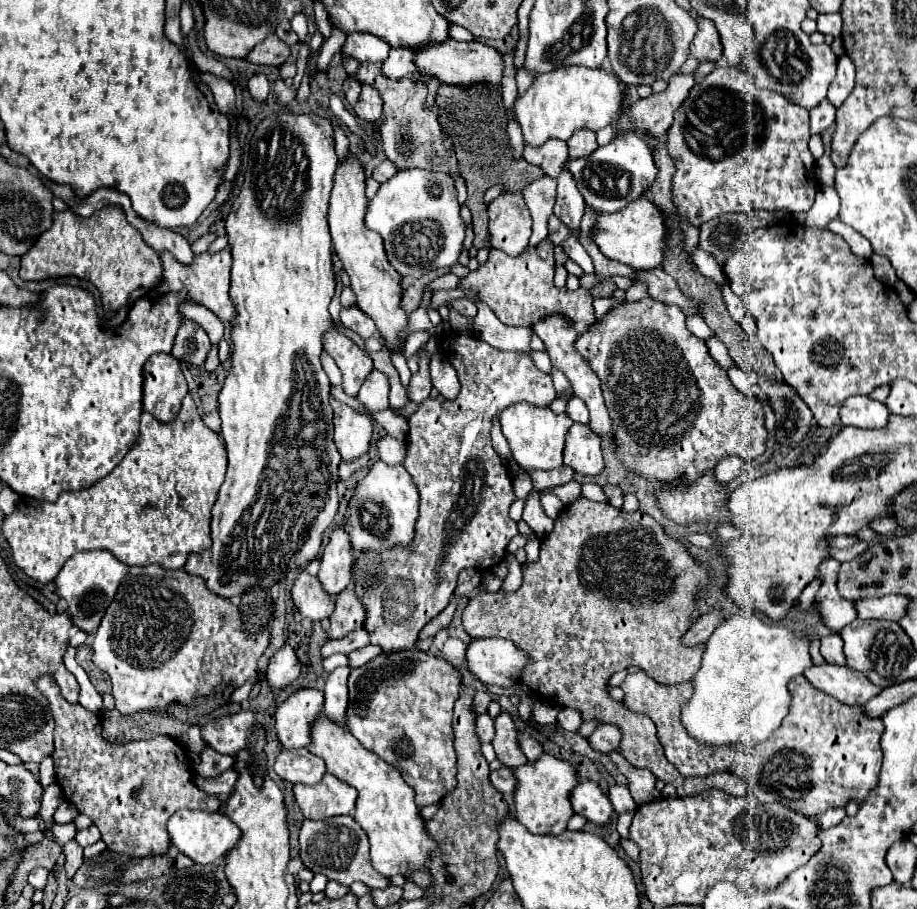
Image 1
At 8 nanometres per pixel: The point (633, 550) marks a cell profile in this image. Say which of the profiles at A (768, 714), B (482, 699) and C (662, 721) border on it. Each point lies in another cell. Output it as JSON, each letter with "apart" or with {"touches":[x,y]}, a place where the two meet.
{"A":{"touches":[698,664]},"B":"apart","C":{"touches":[669,760]}}

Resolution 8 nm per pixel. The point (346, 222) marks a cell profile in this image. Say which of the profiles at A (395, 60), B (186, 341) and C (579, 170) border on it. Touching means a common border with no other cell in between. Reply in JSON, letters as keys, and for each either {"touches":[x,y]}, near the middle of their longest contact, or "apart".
{"A":"apart","B":"apart","C":"apart"}

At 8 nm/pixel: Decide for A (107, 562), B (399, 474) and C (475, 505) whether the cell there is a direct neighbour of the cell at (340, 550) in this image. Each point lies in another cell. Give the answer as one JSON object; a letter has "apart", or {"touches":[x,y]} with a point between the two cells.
{"A":"apart","B":{"touches":[349,537]},"C":{"touches":[351,568]}}

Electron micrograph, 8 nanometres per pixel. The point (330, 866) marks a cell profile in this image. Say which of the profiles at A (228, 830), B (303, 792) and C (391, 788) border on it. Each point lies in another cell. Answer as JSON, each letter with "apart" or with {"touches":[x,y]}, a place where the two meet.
{"A":"apart","B":{"touches":[328,817]},"C":{"touches":[369,847]}}

